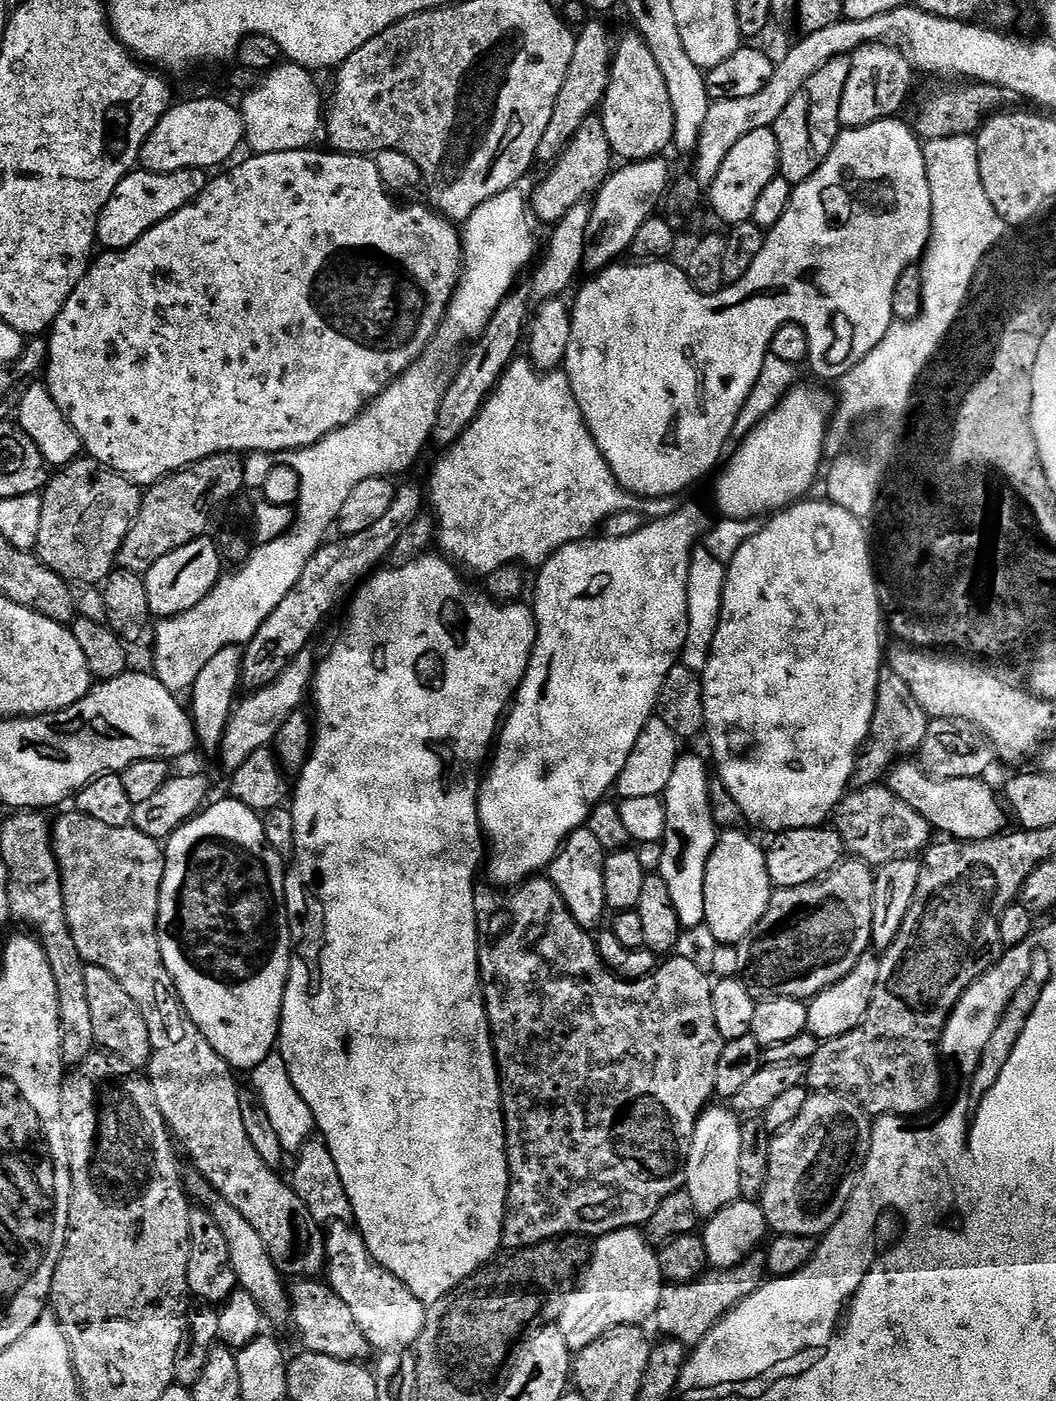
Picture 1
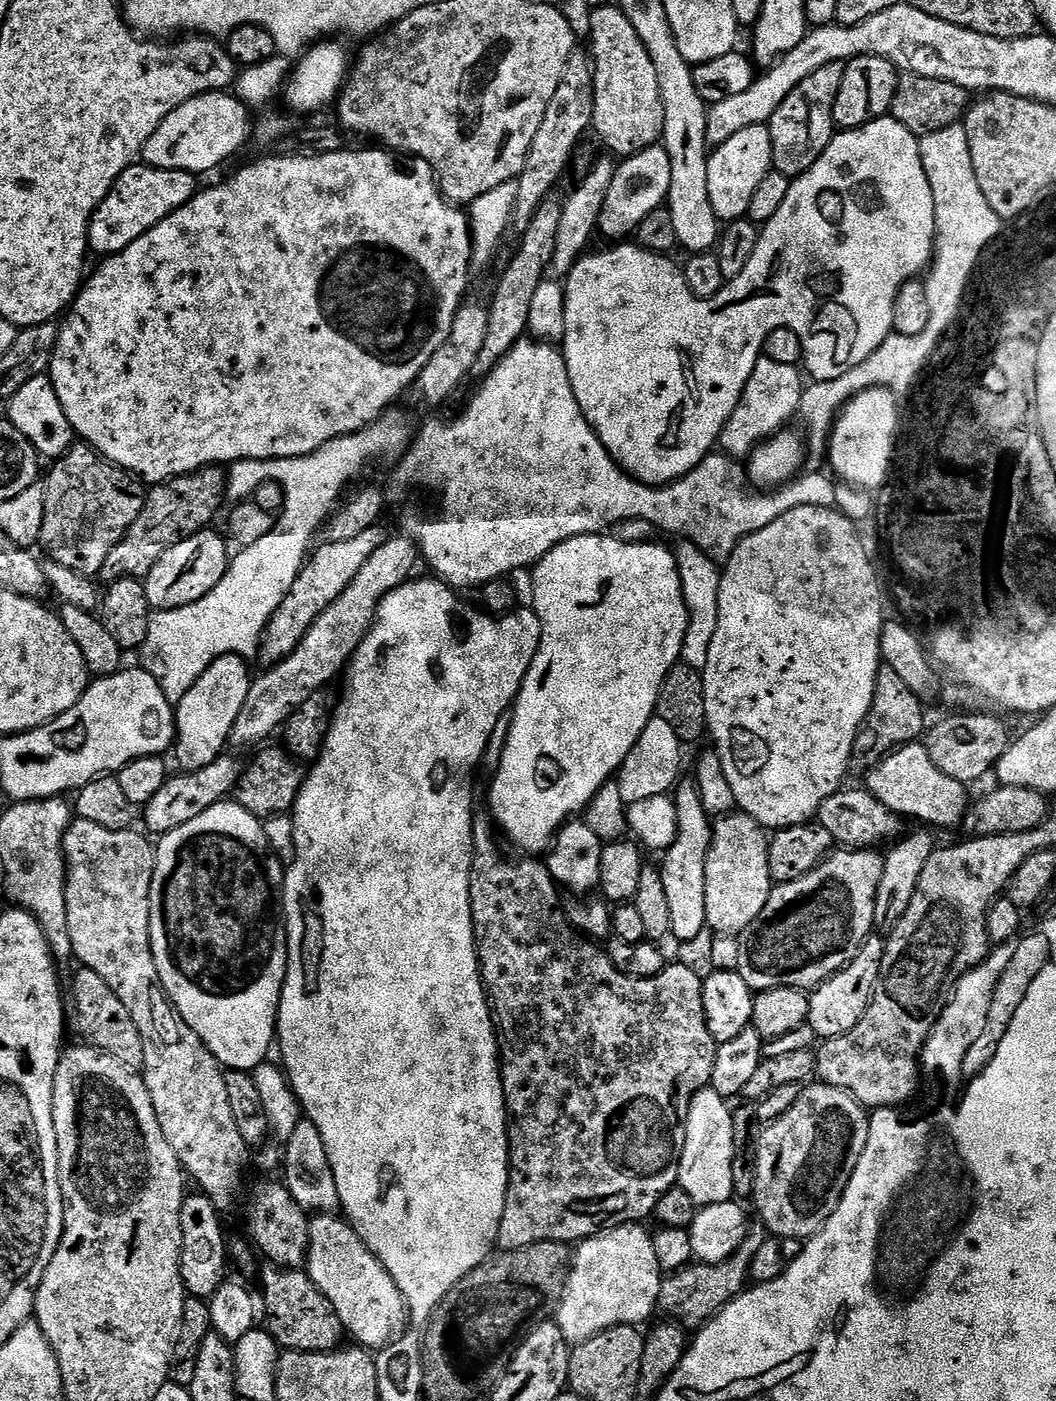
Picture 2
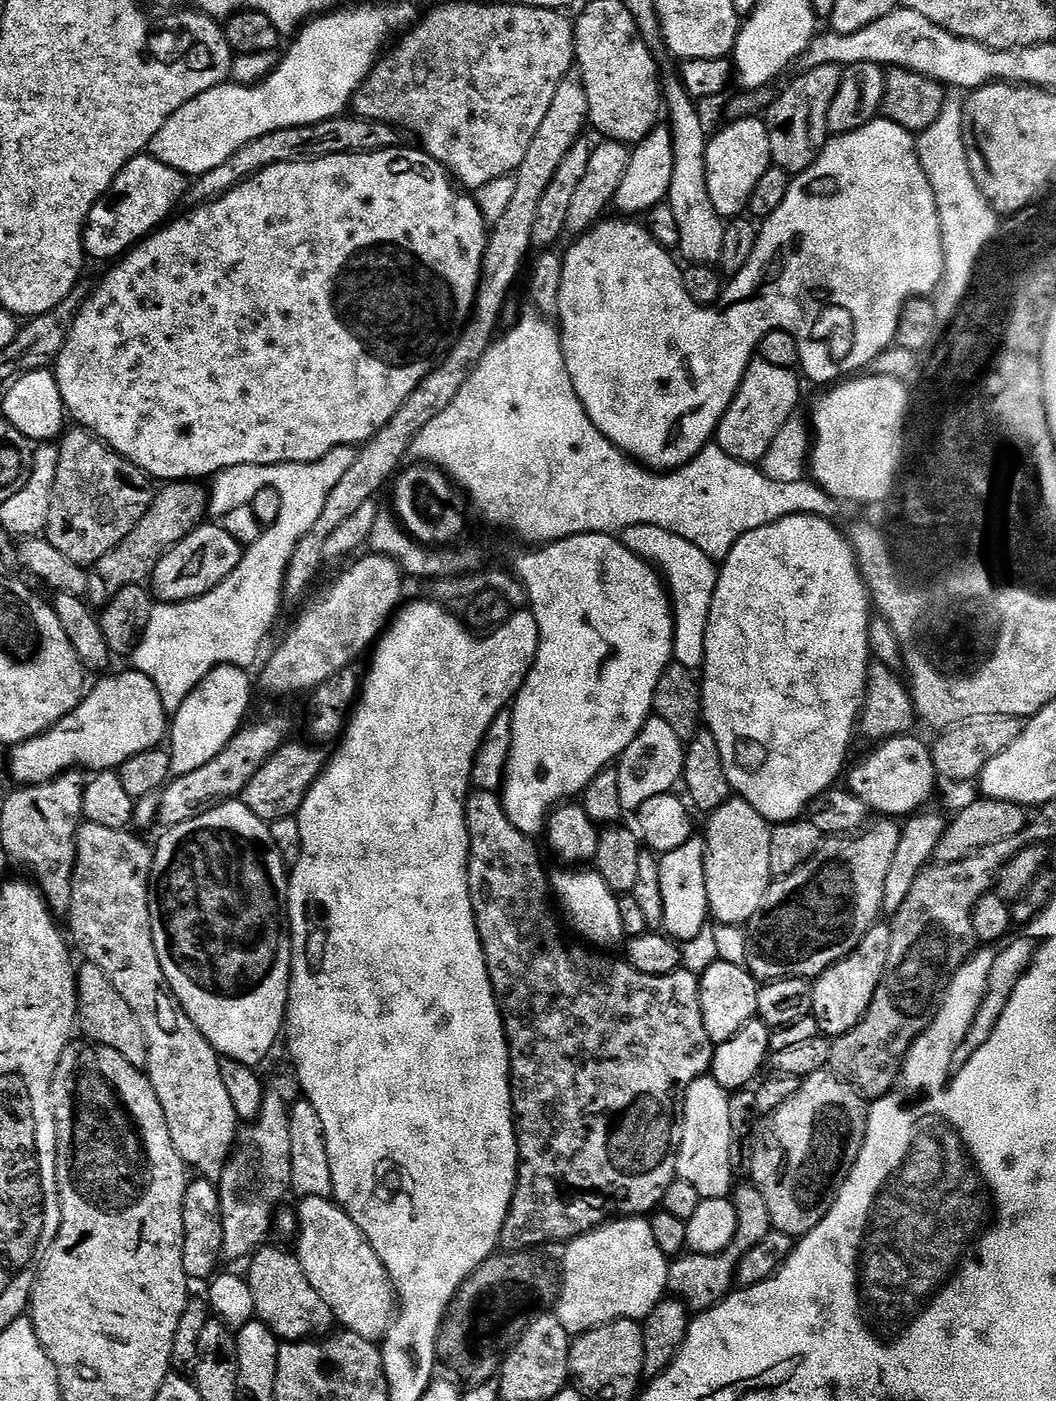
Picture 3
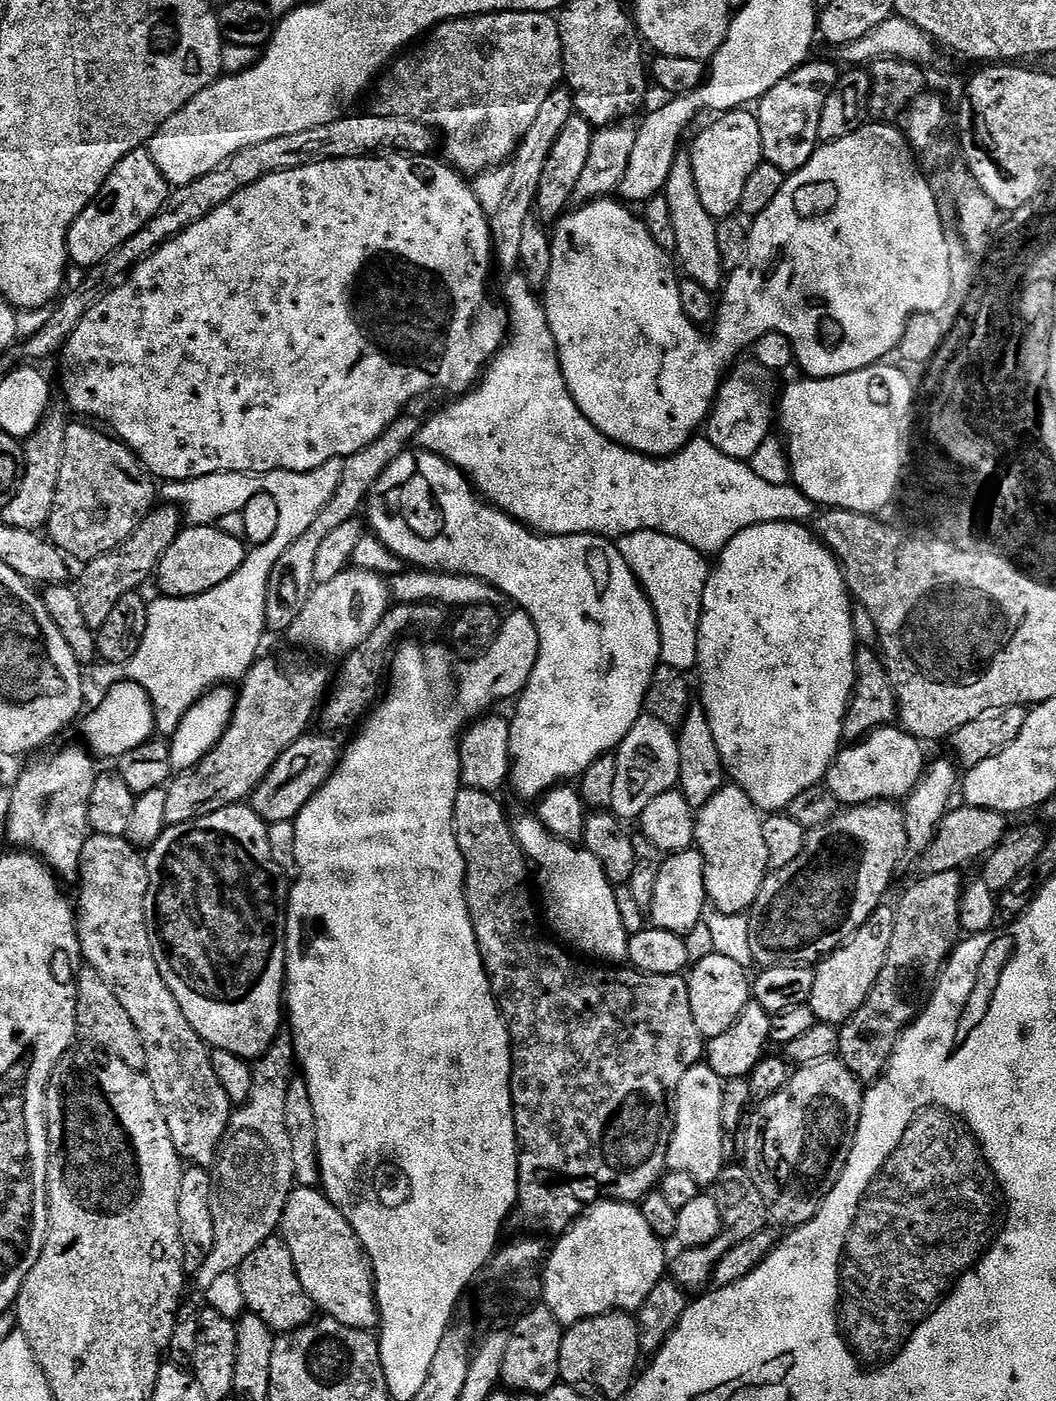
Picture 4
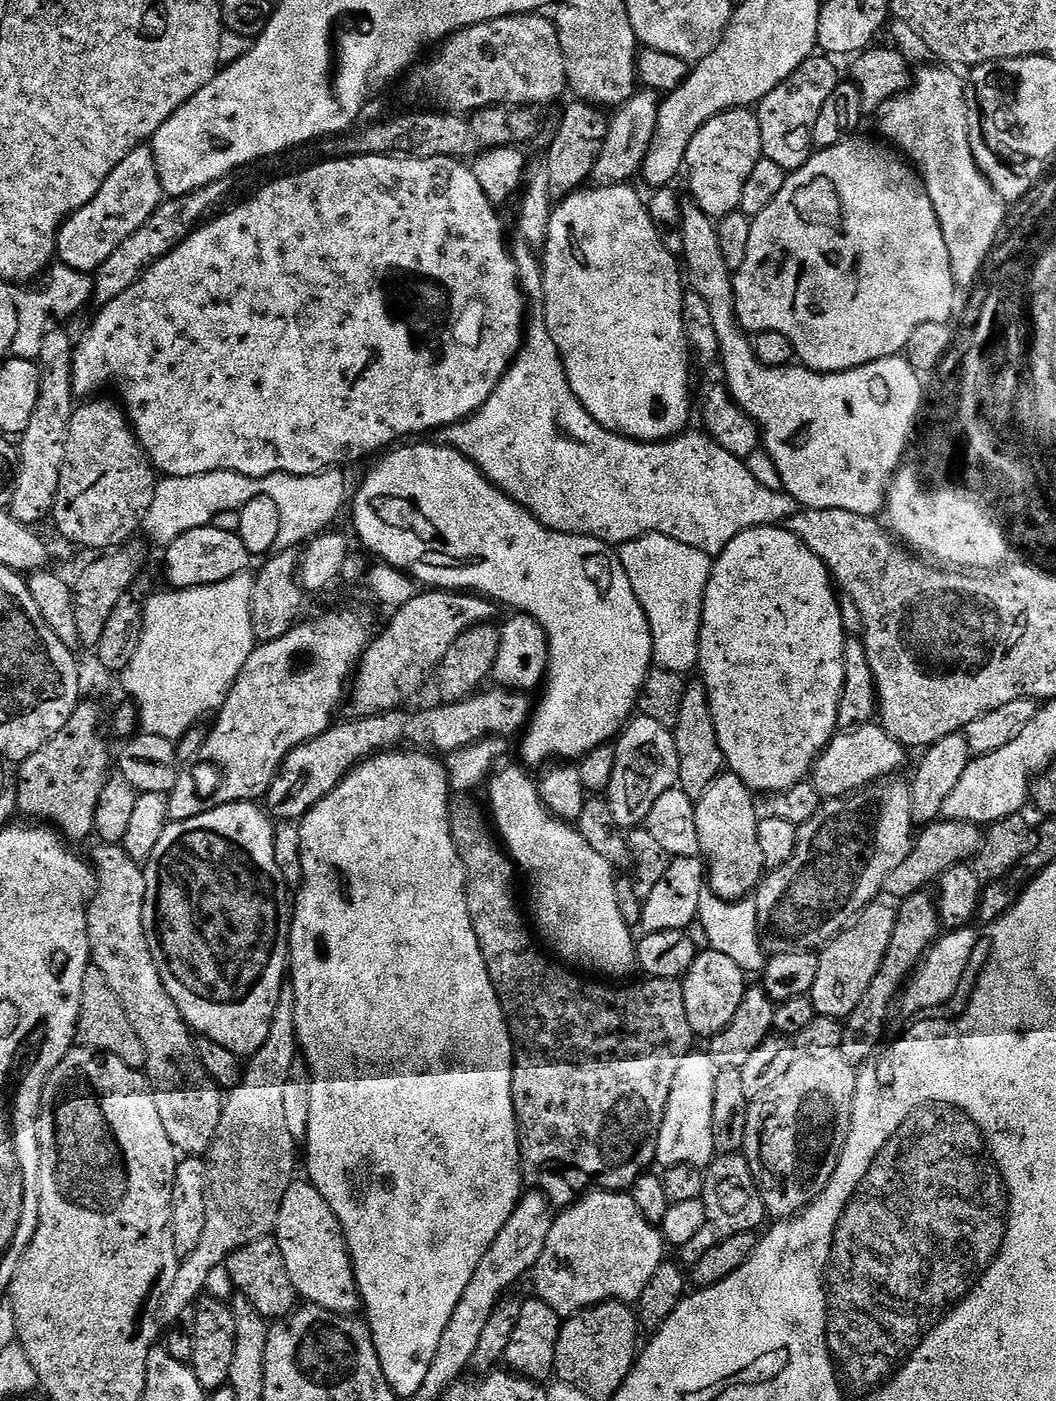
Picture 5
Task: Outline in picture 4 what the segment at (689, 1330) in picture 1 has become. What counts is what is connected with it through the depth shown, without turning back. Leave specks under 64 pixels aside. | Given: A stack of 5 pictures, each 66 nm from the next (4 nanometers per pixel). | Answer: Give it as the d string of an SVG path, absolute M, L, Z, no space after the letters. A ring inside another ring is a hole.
M725 1166L714 1185L714 1195L724 1223L720 1228L718 1238L706 1242L706 1246L680 1248L677 1256L673 1260L671 1257L670 1260L670 1279L689 1294L703 1293L712 1284L714 1266L718 1266L718 1262L722 1258L722 1254L726 1254L726 1250L734 1250L734 1246L738 1246L738 1242L746 1242L746 1238L758 1234L758 1230L769 1227L770 1224L766 1202L758 1190L758 1186L754 1186L754 1178L749 1174L747 1168Z

